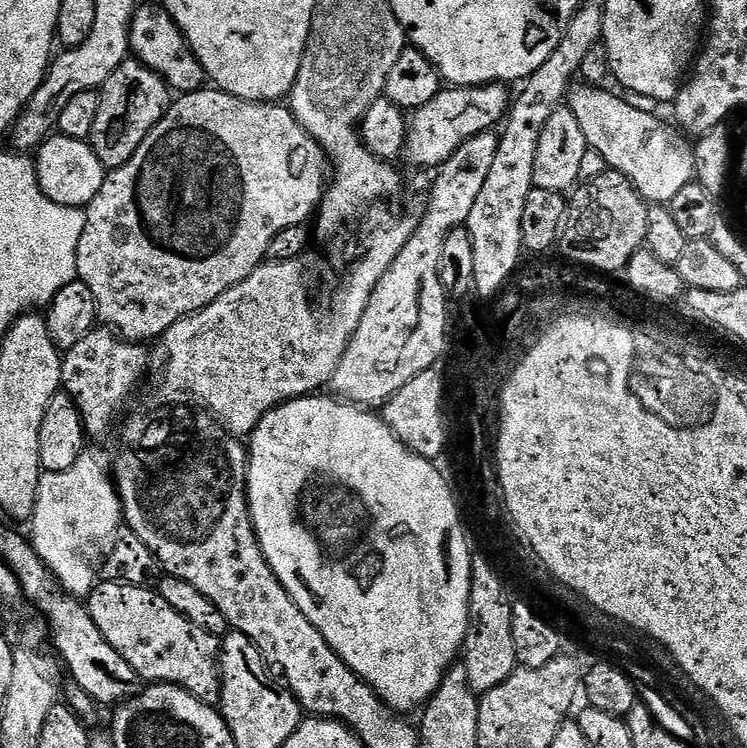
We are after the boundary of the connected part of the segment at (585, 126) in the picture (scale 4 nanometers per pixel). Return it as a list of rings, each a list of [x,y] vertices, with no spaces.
[[[583,82],[575,83],[569,89],[569,93],[566,97],[566,102],[571,112],[574,114],[575,118],[578,120],[578,126],[582,129],[582,134],[585,135],[587,144],[591,151],[594,151],[599,154],[599,156],[604,160],[605,165],[612,169],[613,171],[620,172],[622,175],[627,177],[628,180],[635,186],[635,188],[640,192],[640,195],[648,201],[649,203],[671,203],[671,200],[674,198],[674,195],[678,194],[679,190],[682,190],[683,186],[686,186],[690,183],[693,183],[695,179],[696,172],[696,155],[693,145],[689,144],[684,140],[686,139],[675,127],[668,128],[660,119],[659,115],[650,115],[646,111],[637,110],[634,106],[630,106],[625,97],[618,97],[612,92],[600,92],[601,90],[597,85],[585,84]]]

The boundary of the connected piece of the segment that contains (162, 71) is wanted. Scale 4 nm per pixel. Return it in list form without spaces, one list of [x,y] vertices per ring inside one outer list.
[[[141,3],[132,15],[128,47],[135,59],[157,72],[169,88],[177,93],[199,92],[205,87],[206,77],[203,66],[198,62],[198,58],[188,44],[188,39],[182,34],[174,18],[159,3]]]

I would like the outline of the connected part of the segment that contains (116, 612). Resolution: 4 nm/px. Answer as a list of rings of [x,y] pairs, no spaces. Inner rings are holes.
[[[100,582],[93,587],[86,597],[88,613],[94,618],[94,626],[102,630],[102,638],[126,662],[130,662],[132,669],[140,676],[141,681],[157,684],[177,684],[182,686],[194,698],[213,706],[220,702],[220,645],[221,641],[206,630],[194,626],[174,606],[166,603],[166,598],[160,596],[159,591],[152,588],[139,588],[133,584],[117,584],[115,582]]]

